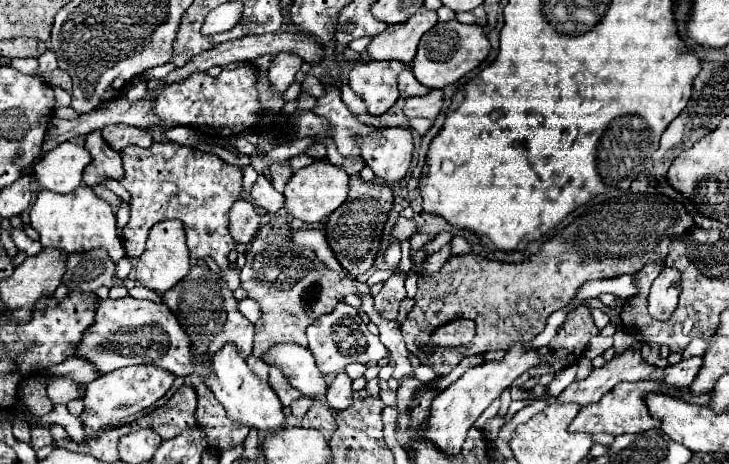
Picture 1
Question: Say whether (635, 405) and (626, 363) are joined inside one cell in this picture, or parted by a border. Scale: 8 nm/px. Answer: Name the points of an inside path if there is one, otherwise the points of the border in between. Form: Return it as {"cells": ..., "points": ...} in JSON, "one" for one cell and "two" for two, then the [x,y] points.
{"cells":"two","points":[[582,406],[596,404],[608,391],[612,391],[617,384],[624,383],[624,381],[637,383],[648,380]]}

